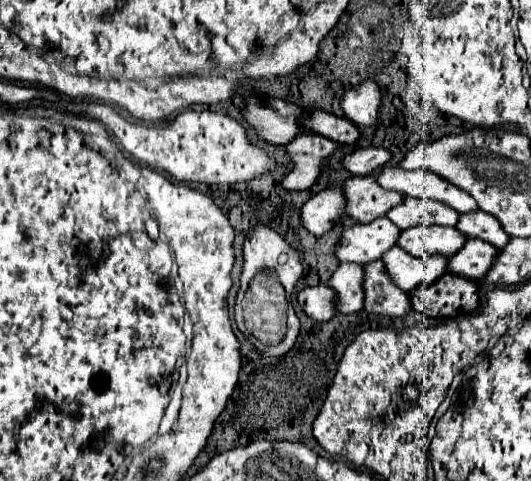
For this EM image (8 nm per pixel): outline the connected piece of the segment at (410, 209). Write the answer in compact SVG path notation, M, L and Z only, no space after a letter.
M409 198L401 206L395 206L387 212L387 218L397 224L401 230L417 226L417 224L441 224L441 226L455 226L459 220L459 212L443 202L437 200L417 200Z

